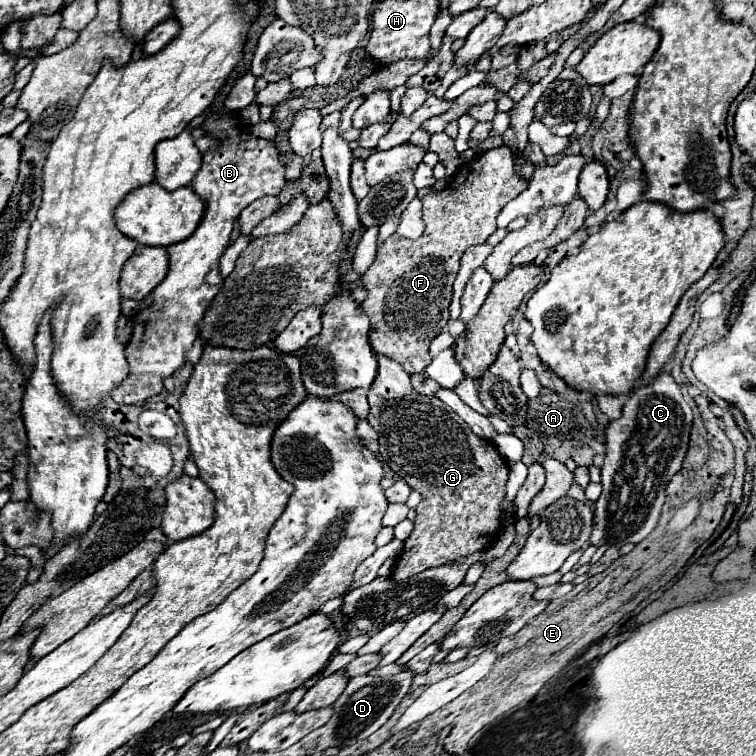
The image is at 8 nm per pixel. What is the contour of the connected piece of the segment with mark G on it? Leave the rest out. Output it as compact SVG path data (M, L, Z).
M377 356L379 368L377 376L369 388L369 416L367 422L379 434L379 454L383 462L403 478L413 490L417 490L423 500L417 506L415 528L411 536L403 544L401 558L393 570L393 578L403 582L431 566L441 566L459 556L469 556L485 550L493 544L499 524L501 524L501 502L505 498L505 484L509 478L509 464L497 452L495 444L483 440L471 432L471 428L457 416L447 404L443 404L435 396L423 396L411 388L409 374L403 366L389 356Z

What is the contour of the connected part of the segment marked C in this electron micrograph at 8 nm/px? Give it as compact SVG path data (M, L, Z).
M667 372L629 394L623 416L607 426L607 454L601 468L603 492L595 502L589 544L621 548L627 542L639 544L653 532L665 502L665 486L681 470L687 454L691 422L693 412Z

